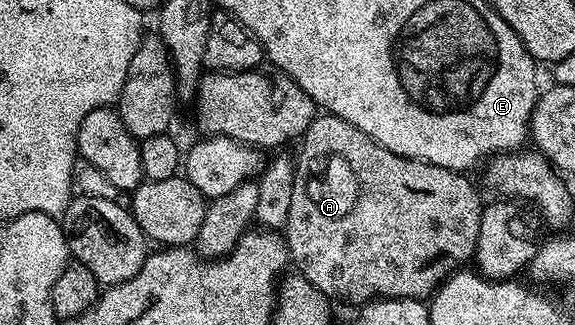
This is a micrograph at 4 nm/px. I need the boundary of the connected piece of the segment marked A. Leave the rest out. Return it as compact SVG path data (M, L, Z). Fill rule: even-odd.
M319 113L312 120L305 134L300 139L296 165L294 167L294 187L292 188L292 208L288 211L288 220L284 227L286 248L290 251L290 262L296 267L297 273L307 278L315 288L326 294L330 300L347 298L350 302L365 304L380 298L420 298L429 299L434 291L454 273L465 267L473 259L476 248L476 236L480 236L480 216L484 198L478 195L478 190L469 182L465 173L449 170L431 162L421 162L418 158L405 158L388 148L384 148L376 140L372 140L360 128L348 124L335 114Z

